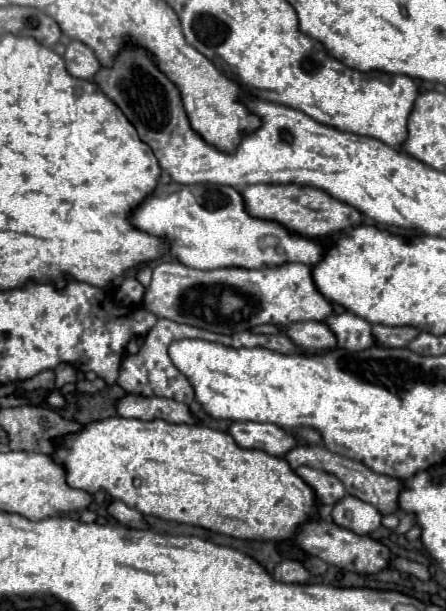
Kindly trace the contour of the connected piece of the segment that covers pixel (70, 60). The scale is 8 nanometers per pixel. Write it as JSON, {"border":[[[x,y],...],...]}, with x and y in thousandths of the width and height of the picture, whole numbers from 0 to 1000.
{"border":[[[164,65],[150,75],[141,98],[146,98],[150,118],[168,128],[182,128],[182,131],[204,131],[213,124],[213,118],[226,111],[209,82],[200,75],[173,69],[173,65]]]}

